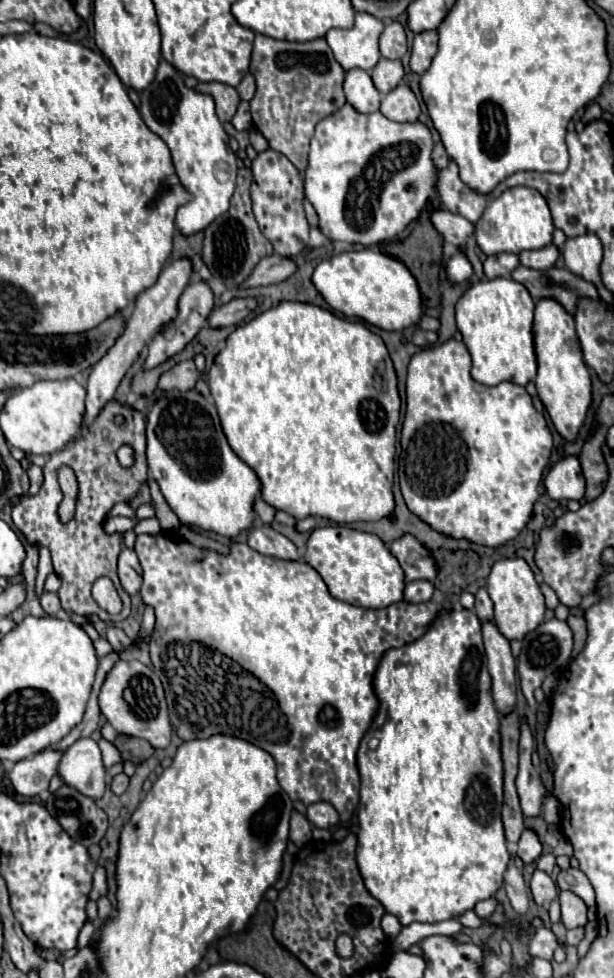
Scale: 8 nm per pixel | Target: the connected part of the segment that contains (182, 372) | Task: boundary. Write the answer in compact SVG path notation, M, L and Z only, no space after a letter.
M192 359L180 361L178 365L174 365L170 371L166 371L160 377L158 389L164 389L164 391L172 391L172 389L190 391L190 389L194 389L194 385L196 385L200 375L202 373L196 369L196 363Z

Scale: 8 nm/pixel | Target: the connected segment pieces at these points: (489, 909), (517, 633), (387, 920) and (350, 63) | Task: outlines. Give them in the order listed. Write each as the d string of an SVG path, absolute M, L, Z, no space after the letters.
M492 897L492 899L486 899L486 901L480 901L478 905L476 905L476 915L478 917L482 917L482 919L486 919L486 917L490 917L492 913L494 913L494 909L496 909L496 899Z
M500 559L492 565L492 571L488 575L488 593L494 601L494 621L498 631L508 639L524 639L526 633L534 631L546 613L544 595L540 591L540 585L534 579L534 573L530 565L524 559Z
M384 915L382 917L382 931L386 933L386 937L388 939L394 939L398 933L400 933L400 929L402 929L402 925L400 925L400 921L394 917L394 915Z
M356 13L356 25L352 29L332 29L326 35L338 63L348 71L360 67L372 71L380 61L378 39L384 31L384 23L368 13Z

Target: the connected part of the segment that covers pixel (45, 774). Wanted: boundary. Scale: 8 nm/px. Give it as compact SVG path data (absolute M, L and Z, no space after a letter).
M46 747L44 751L14 763L14 767L8 773L14 789L26 797L34 797L46 791L50 779L58 771L58 763L62 755L64 751L56 747Z

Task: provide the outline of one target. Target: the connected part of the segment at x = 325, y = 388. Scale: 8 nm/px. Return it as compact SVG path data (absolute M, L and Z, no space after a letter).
M280 301L276 307L256 315L246 325L238 325L236 331L228 337L226 347L216 355L210 371L208 371L210 393L216 401L216 409L222 421L222 429L232 451L254 469L254 473L262 481L262 497L272 507L282 509L296 519L304 519L308 515L324 517L336 523L354 523L354 521L380 521L394 513L394 495L392 495L392 479L394 479L394 451L396 451L396 427L400 421L400 395L398 395L398 379L388 355L384 341L366 329L362 323L346 321L336 317L332 311L322 309L310 303L298 301Z

